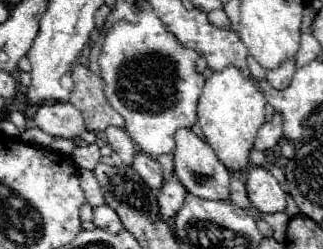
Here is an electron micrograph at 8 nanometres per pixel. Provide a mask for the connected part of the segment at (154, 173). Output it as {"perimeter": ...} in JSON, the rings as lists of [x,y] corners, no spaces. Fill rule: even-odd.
{"perimeter":[[[137,154],[131,166],[133,166],[133,170],[143,178],[143,182],[145,182],[149,188],[153,188],[153,190],[161,188],[163,176],[161,176],[161,166],[159,166],[157,160],[153,160],[153,158],[147,156],[147,154]]]}

